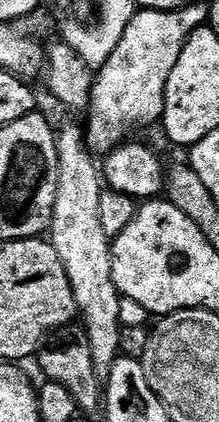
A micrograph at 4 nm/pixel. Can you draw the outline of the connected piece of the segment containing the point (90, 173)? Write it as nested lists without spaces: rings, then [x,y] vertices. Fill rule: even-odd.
[[[74,127],[59,130],[56,135],[58,141],[58,188],[56,189],[56,205],[54,216],[50,222],[48,232],[49,242],[53,243],[60,261],[64,265],[64,273],[68,273],[68,281],[72,285],[72,293],[76,297],[78,315],[84,334],[92,349],[92,361],[96,365],[99,376],[105,377],[110,373],[110,367],[120,358],[122,347],[122,332],[120,323],[120,296],[116,285],[112,281],[110,261],[111,236],[104,233],[100,226],[100,197],[104,190],[103,180],[100,178],[99,168],[93,163],[92,152],[86,146],[83,132]]]

